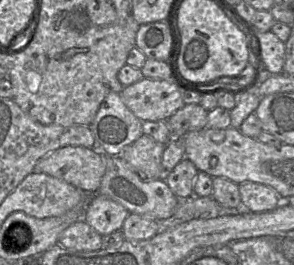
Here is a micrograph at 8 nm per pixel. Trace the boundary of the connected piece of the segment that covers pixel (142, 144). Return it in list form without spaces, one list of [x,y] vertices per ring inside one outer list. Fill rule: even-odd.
[[[142,134],[125,147],[120,156],[143,178],[159,179],[164,149],[164,144]]]

